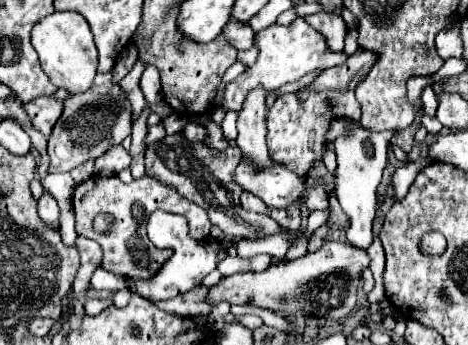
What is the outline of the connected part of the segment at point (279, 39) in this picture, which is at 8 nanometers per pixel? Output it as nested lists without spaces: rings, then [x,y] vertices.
[[[297,17],[289,27],[271,25],[263,31],[255,33],[255,47],[259,49],[259,57],[257,57],[255,65],[245,69],[245,73],[239,75],[235,81],[231,81],[225,89],[225,103],[223,103],[225,111],[239,111],[243,105],[243,99],[255,87],[273,91],[285,83],[297,81],[305,73],[311,73],[315,69],[335,67],[335,65],[345,63],[345,59],[347,59],[343,53],[329,53],[323,35],[317,33],[313,27],[307,27],[307,23],[303,23],[303,17]]]

